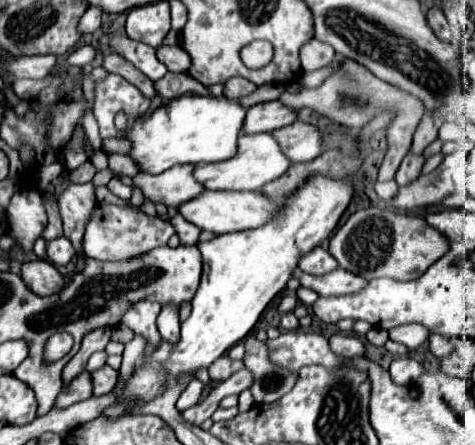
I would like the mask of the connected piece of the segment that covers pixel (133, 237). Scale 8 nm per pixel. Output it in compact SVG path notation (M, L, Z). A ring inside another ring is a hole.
M97 202L85 228L83 252L87 258L99 260L99 262L119 262L119 260L139 258L141 254L147 254L147 250L165 246L173 234L175 234L175 228L171 226L171 222L163 222L157 216L147 216L141 210L131 206Z

